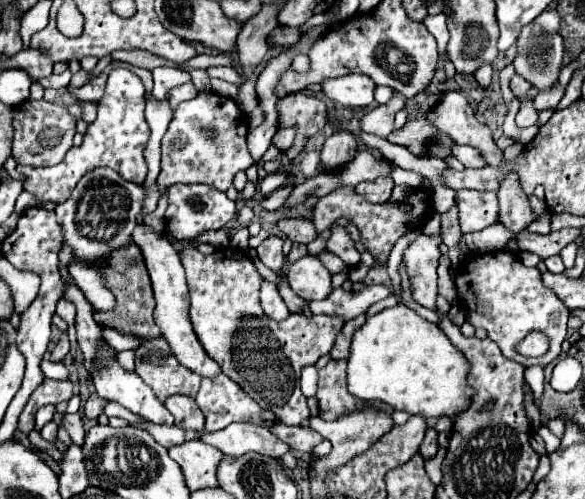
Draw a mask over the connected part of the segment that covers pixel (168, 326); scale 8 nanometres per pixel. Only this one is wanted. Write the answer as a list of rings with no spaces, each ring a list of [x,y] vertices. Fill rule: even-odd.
[[[136,225],[134,233],[132,233],[134,241],[138,243],[138,247],[142,249],[150,279],[152,279],[152,289],[154,289],[154,299],[156,299],[156,309],[154,309],[154,319],[156,325],[160,327],[164,339],[168,341],[174,357],[188,369],[192,369],[194,373],[202,375],[202,377],[214,377],[220,375],[222,369],[218,367],[218,363],[214,359],[208,357],[208,353],[200,347],[198,337],[194,335],[192,323],[190,323],[190,299],[188,299],[188,285],[186,285],[186,277],[184,277],[184,267],[180,263],[180,255],[174,249],[174,245],[160,235],[154,235],[154,231],[148,225]]]

